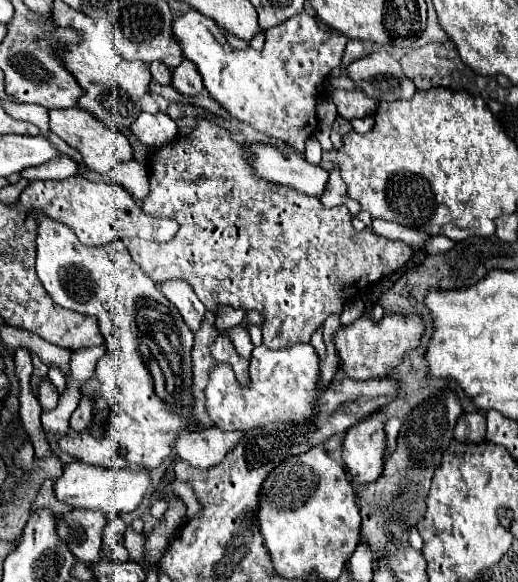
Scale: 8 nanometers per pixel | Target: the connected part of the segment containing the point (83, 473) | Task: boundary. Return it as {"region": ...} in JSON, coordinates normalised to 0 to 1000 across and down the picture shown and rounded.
{"region":[[[156,792],[133,796],[122,816],[106,826],[106,851],[114,861],[153,871],[153,875],[180,875],[199,881],[253,881],[268,871],[280,847],[292,837],[292,820],[280,806],[207,806],[207,802],[180,802]]]}

